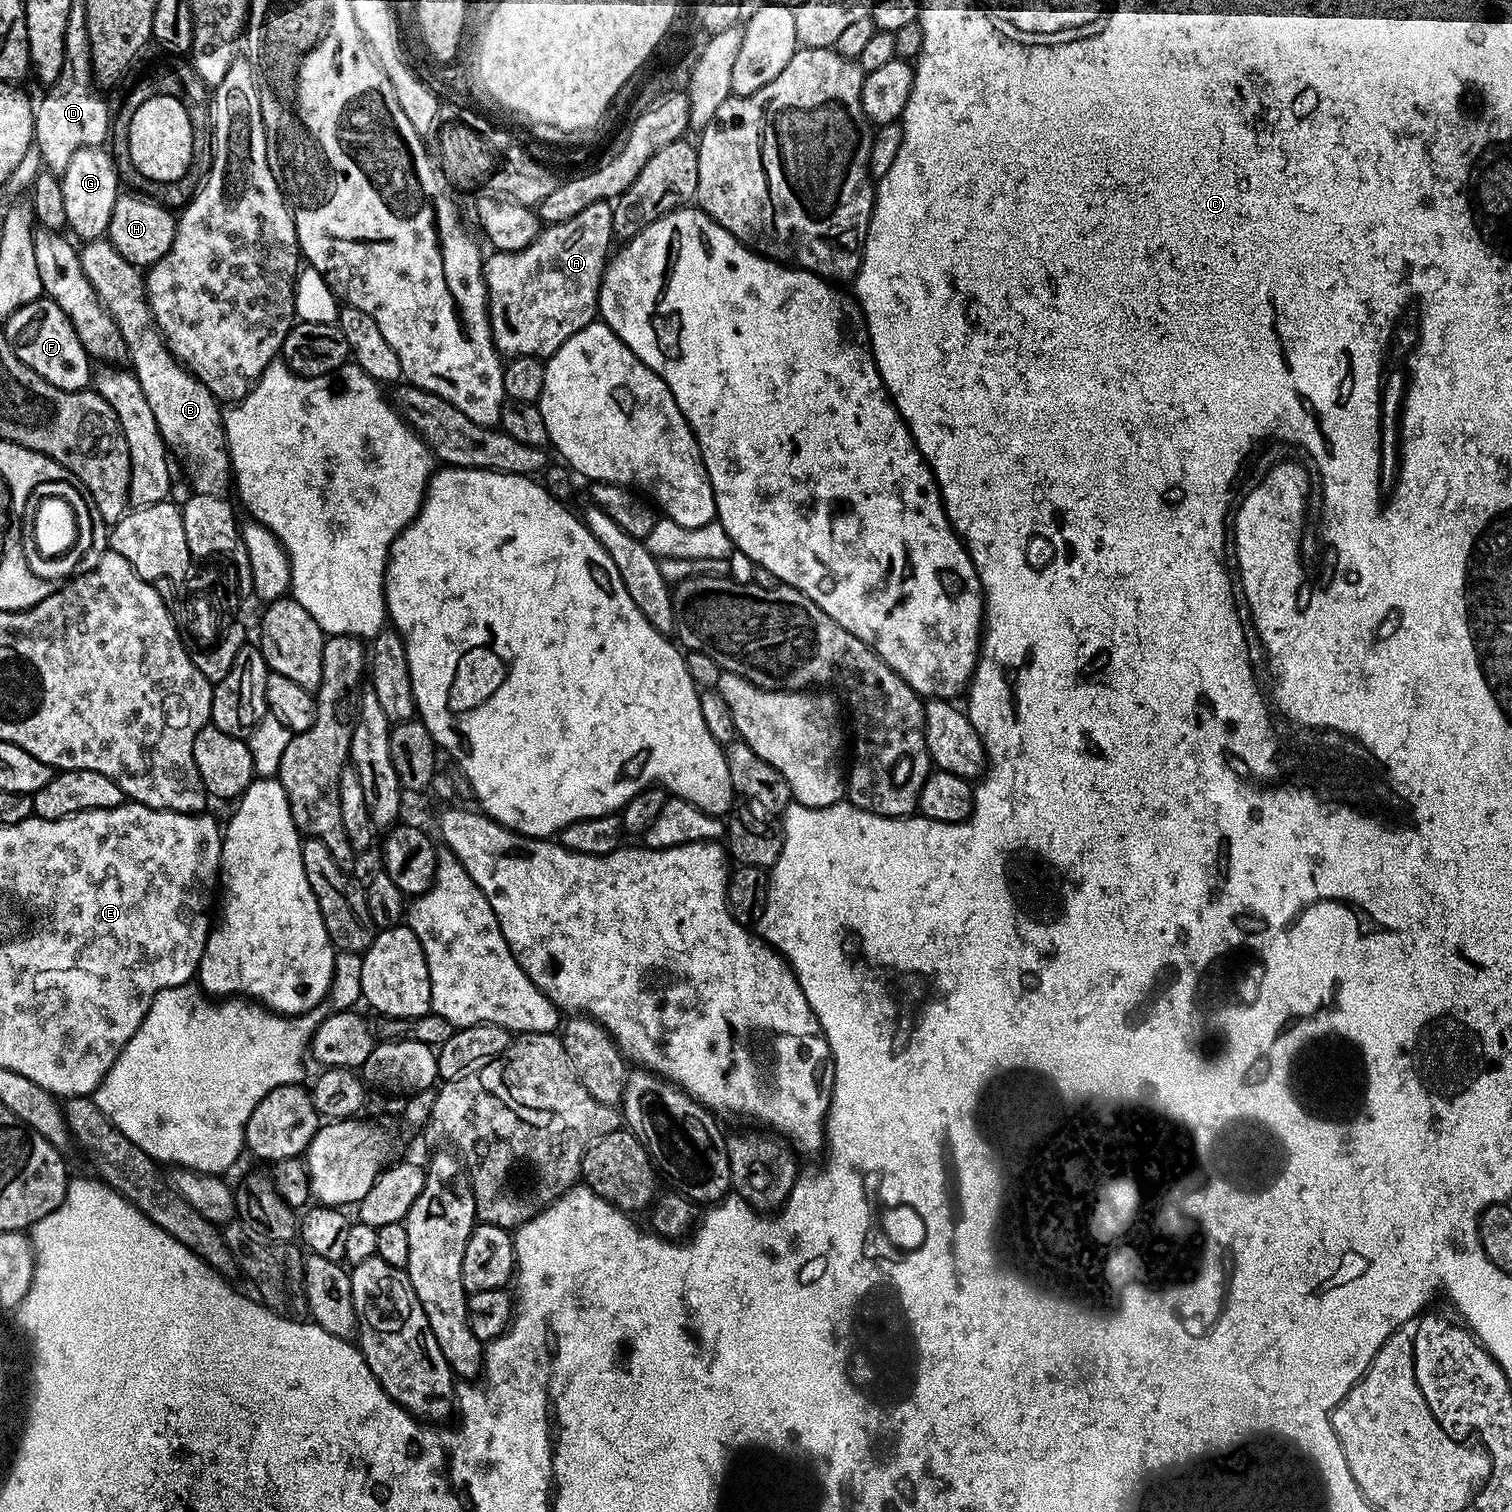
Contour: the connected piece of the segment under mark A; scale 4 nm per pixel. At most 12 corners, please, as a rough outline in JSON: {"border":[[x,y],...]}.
{"border":[[612,204],[484,260],[501,357],[597,319]]}

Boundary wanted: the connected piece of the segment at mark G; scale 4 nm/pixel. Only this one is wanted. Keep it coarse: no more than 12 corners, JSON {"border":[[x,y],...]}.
{"border":[[103,147],[83,148],[62,174],[67,227],[99,240],[118,195]]}

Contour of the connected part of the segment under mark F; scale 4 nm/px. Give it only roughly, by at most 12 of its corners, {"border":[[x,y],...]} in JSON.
{"border":[[26,302],[2,330],[58,390],[93,383],[93,361],[58,302]]}

